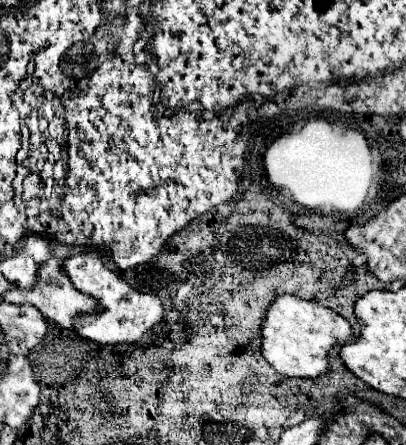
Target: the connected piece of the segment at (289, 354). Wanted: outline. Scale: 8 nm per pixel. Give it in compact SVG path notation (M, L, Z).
M284 294L276 296L268 306L268 312L262 320L260 336L262 336L260 352L276 372L280 372L282 376L316 378L328 372L328 360L326 360L328 348L338 344L338 338L352 336L352 328L334 310L318 302L298 298L294 294Z

